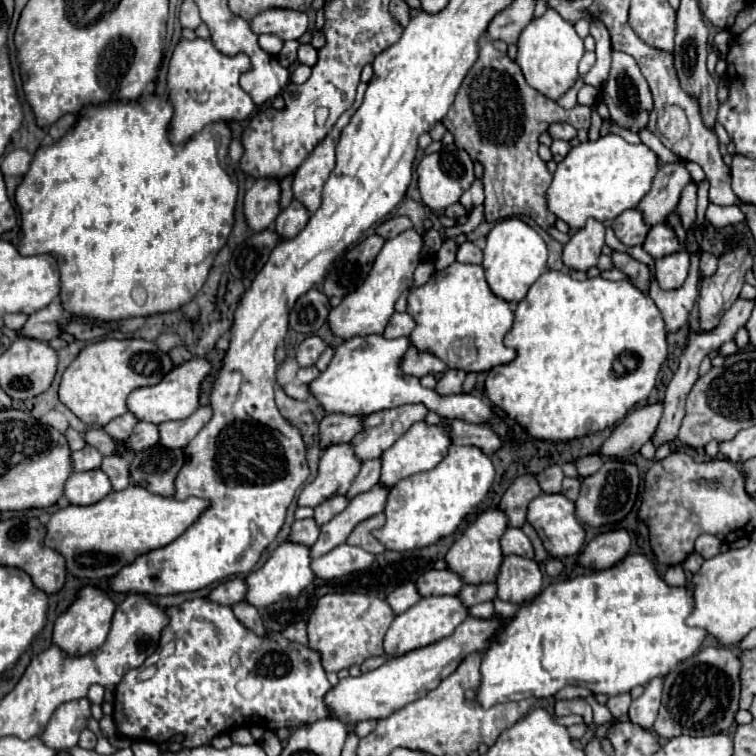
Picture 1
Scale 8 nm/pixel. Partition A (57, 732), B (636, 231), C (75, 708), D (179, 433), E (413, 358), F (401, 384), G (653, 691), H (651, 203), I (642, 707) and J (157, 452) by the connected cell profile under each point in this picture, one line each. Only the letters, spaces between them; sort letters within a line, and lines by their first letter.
A C
B
D
E
F
G I
H
J

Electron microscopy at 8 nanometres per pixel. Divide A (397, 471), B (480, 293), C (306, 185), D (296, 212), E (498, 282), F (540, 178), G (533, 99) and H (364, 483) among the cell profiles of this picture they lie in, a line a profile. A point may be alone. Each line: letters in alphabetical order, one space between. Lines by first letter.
A
B
C
D
E
F G
H

